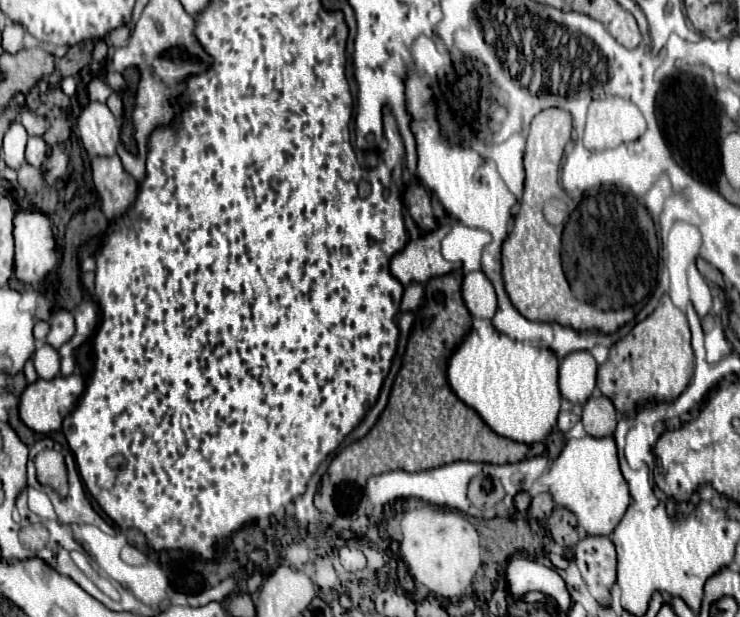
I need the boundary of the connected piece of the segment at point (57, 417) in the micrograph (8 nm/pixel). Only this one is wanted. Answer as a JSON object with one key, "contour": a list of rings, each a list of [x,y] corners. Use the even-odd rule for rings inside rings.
{"contour":[[[73,374],[73,376],[55,376],[53,380],[43,380],[39,378],[37,382],[29,384],[23,394],[21,394],[21,400],[19,400],[19,416],[21,420],[35,432],[55,432],[61,428],[61,422],[63,418],[75,408],[75,404],[79,402],[81,394],[85,390],[85,382],[79,374]]]}

